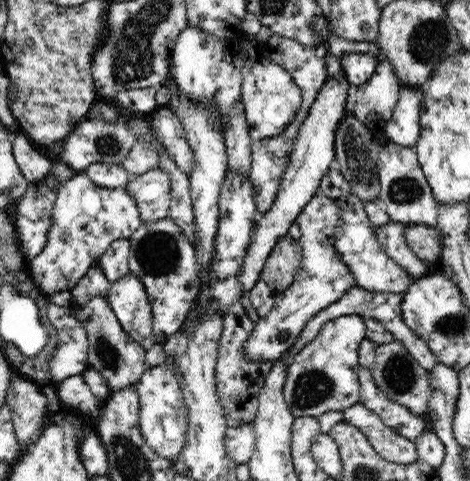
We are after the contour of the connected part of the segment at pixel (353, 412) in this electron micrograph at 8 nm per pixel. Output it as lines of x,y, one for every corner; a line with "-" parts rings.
362,403
354,404
342,413
344,422
358,427
384,460
398,464
414,464
419,460
414,441
394,432

